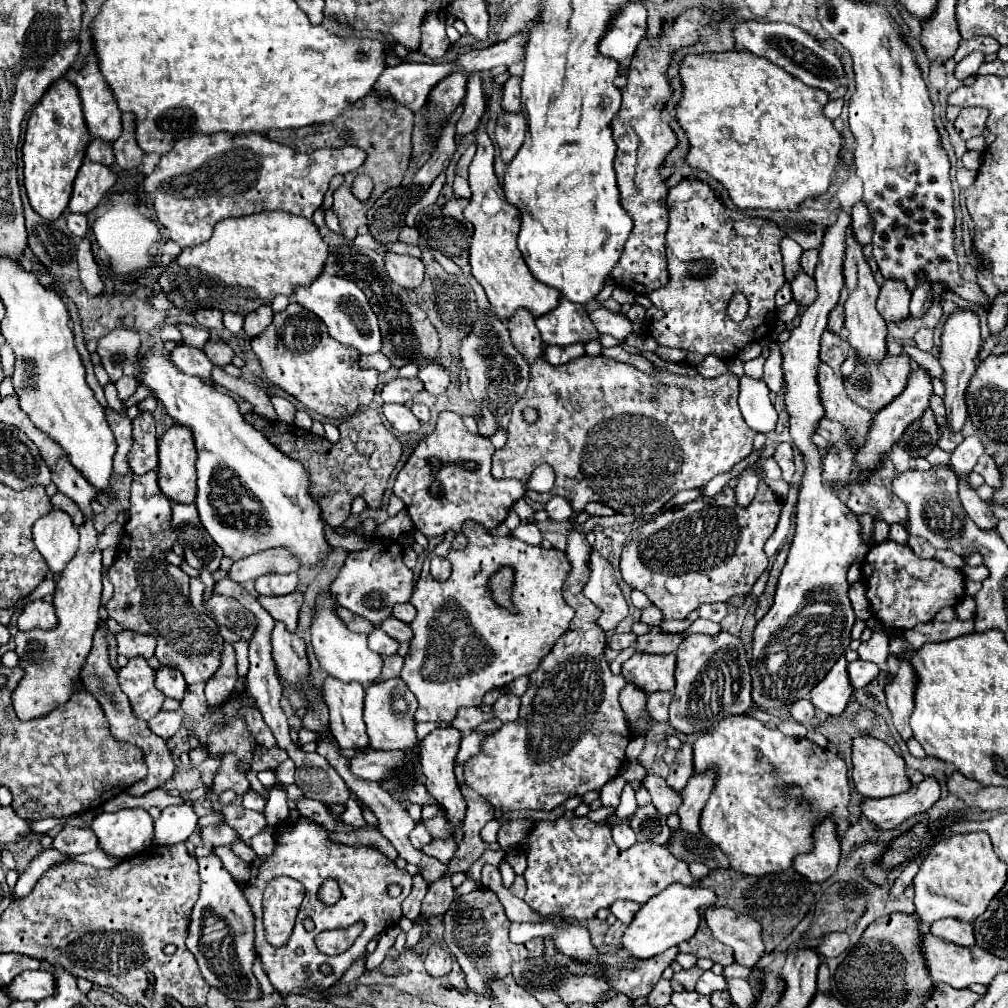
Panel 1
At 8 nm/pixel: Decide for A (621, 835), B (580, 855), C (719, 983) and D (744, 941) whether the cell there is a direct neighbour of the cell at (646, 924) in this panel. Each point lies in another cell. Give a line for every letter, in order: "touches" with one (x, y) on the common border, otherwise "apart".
A: apart
B: touches (665, 888)
C: apart
D: touches (705, 908)

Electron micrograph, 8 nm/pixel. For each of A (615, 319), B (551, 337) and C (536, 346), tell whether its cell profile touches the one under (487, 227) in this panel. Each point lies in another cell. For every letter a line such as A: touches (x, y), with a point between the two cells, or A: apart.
A: apart
B: touches (551, 310)
C: touches (525, 311)

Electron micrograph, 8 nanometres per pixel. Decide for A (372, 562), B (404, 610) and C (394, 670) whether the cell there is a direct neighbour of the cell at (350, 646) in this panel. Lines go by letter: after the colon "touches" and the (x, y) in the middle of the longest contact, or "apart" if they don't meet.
A: touches (334, 598)
B: apart
C: touches (382, 668)

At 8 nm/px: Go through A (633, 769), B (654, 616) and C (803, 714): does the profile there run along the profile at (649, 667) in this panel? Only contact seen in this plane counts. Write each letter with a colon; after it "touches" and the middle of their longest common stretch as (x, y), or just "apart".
A: apart
B: apart
C: apart

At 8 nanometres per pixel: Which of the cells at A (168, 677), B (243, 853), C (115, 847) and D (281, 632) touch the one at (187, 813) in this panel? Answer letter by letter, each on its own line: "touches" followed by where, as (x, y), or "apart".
A: apart
B: apart
C: touches (153, 831)
D: apart

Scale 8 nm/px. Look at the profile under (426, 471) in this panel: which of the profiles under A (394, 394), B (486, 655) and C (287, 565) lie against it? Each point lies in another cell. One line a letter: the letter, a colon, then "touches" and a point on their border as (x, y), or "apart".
A: apart
B: touches (475, 521)
C: apart

